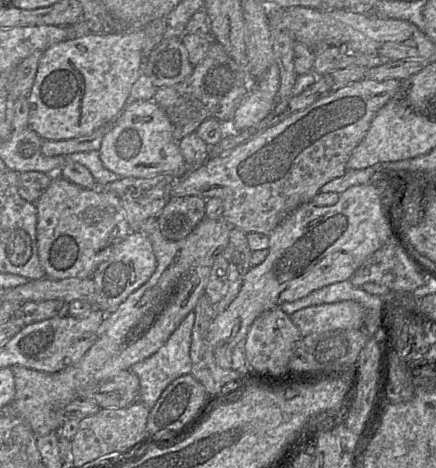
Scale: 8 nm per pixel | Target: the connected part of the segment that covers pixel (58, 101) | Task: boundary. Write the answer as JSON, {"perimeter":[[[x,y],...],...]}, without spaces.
{"perimeter":[[[143,28],[123,30],[117,33],[96,34],[91,33],[59,42],[42,52],[33,86],[28,93],[29,120],[28,126],[32,128],[43,140],[59,141],[88,135],[105,124],[116,120],[130,101],[130,92],[137,81],[145,64],[144,46],[146,34]]]}

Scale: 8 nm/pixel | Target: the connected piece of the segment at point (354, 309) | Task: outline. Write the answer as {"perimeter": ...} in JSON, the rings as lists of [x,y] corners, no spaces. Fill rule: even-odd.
{"perimeter":[[[354,301],[310,306],[290,315],[302,337],[341,329],[359,329],[365,309]]]}

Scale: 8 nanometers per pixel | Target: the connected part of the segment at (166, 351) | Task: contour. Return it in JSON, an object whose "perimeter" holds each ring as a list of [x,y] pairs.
{"perimeter":[[[189,312],[175,331],[170,335],[166,343],[148,358],[133,364],[130,371],[139,378],[138,401],[151,409],[164,389],[176,378],[191,373],[192,362],[190,358],[190,346],[192,328],[195,321],[195,313]]]}

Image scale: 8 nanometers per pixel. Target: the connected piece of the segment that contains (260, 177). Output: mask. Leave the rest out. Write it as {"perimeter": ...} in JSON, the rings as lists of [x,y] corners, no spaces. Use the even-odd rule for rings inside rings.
{"perimeter":[[[362,79],[340,88],[334,93],[318,99],[307,108],[290,114],[284,120],[256,134],[248,141],[234,148],[232,151],[218,157],[212,157],[212,159],[209,158],[209,160],[207,160],[200,167],[190,168],[190,171],[184,177],[178,179],[174,183],[172,196],[199,196],[204,199],[212,197],[219,198],[223,203],[222,220],[224,220],[226,223],[230,224],[232,227],[238,227],[242,229],[245,233],[258,232],[269,235],[272,230],[297,207],[299,207],[301,204],[310,202],[315,195],[320,193],[320,188],[323,185],[335,178],[344,175],[344,173],[348,170],[346,168],[346,164],[351,153],[367,134],[375,114],[392,99],[392,97],[399,90],[400,85],[401,82],[396,79],[388,79],[384,81]]]}

